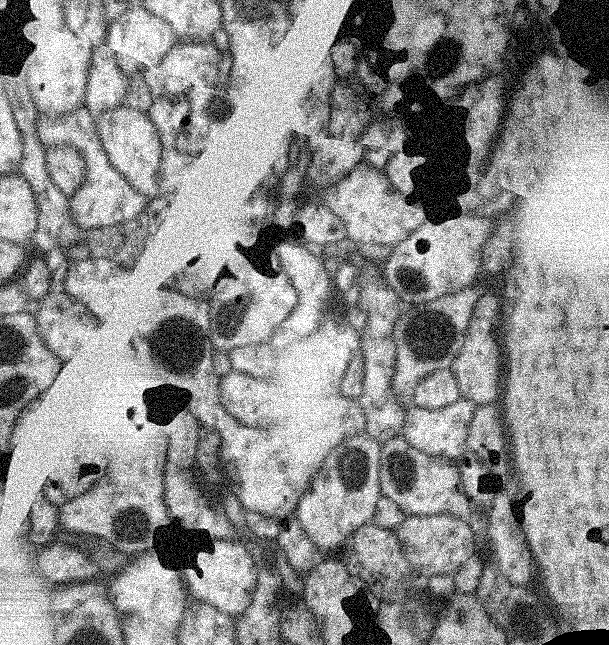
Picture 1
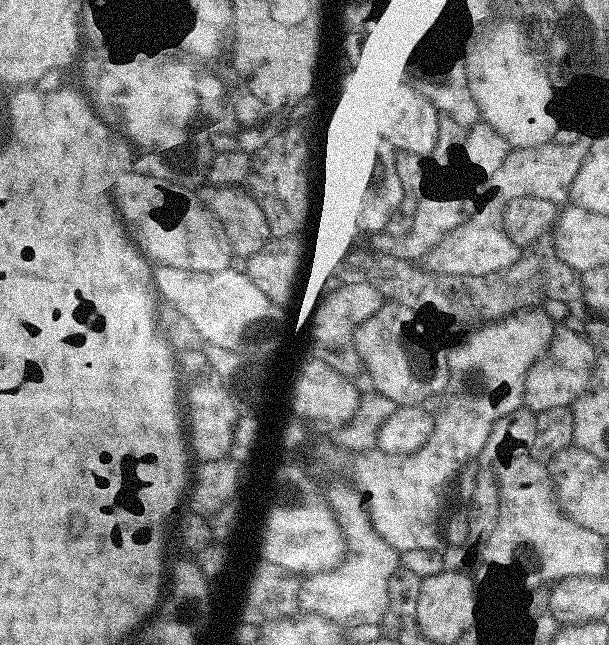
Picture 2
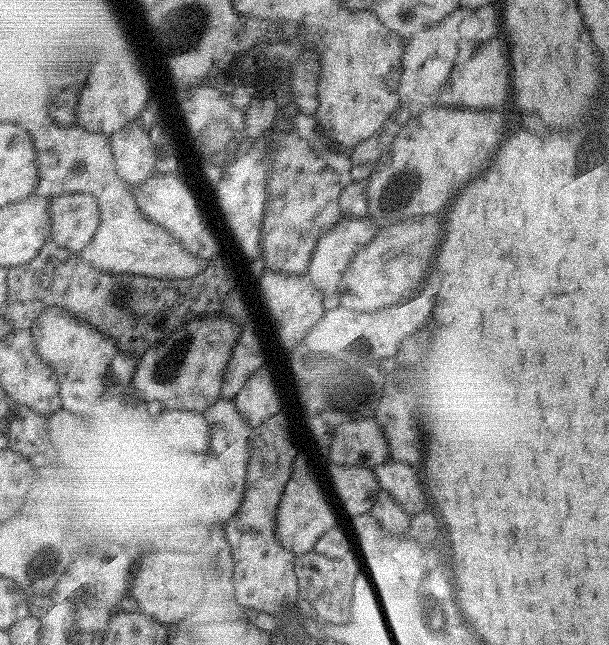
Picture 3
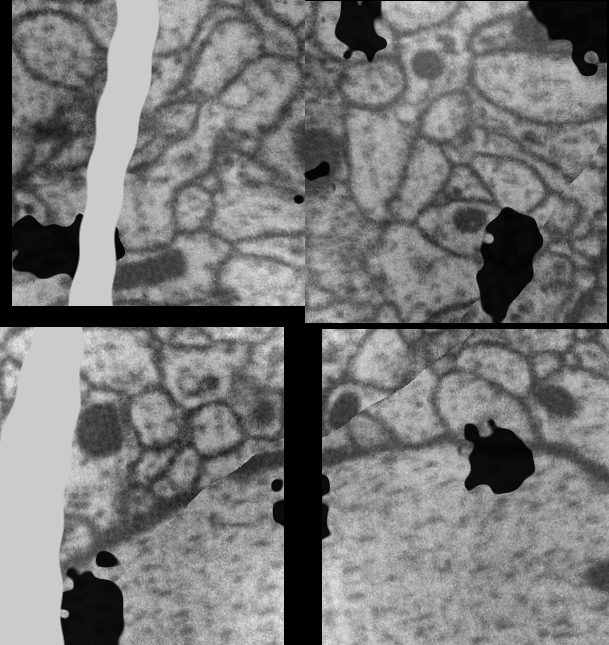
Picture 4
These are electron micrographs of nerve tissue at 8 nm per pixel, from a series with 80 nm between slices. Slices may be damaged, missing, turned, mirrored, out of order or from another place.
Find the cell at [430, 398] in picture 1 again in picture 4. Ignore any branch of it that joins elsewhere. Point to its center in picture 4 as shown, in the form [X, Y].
[215, 429]

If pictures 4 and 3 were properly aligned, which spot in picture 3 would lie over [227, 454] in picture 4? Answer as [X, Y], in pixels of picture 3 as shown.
[391, 429]

